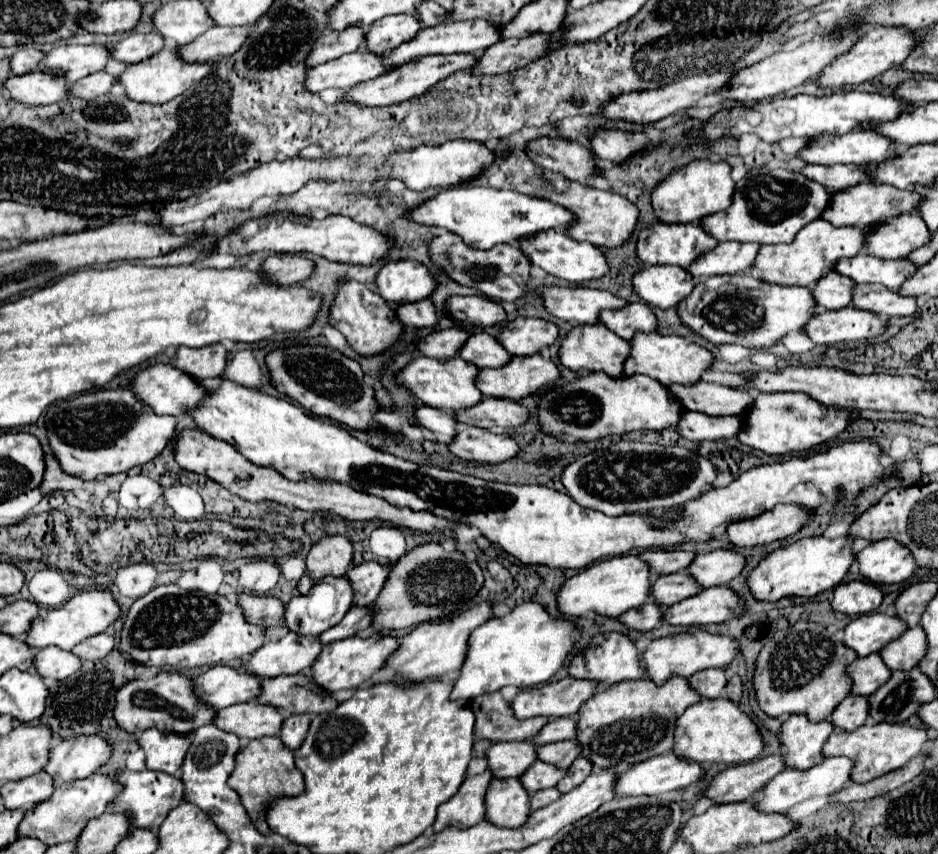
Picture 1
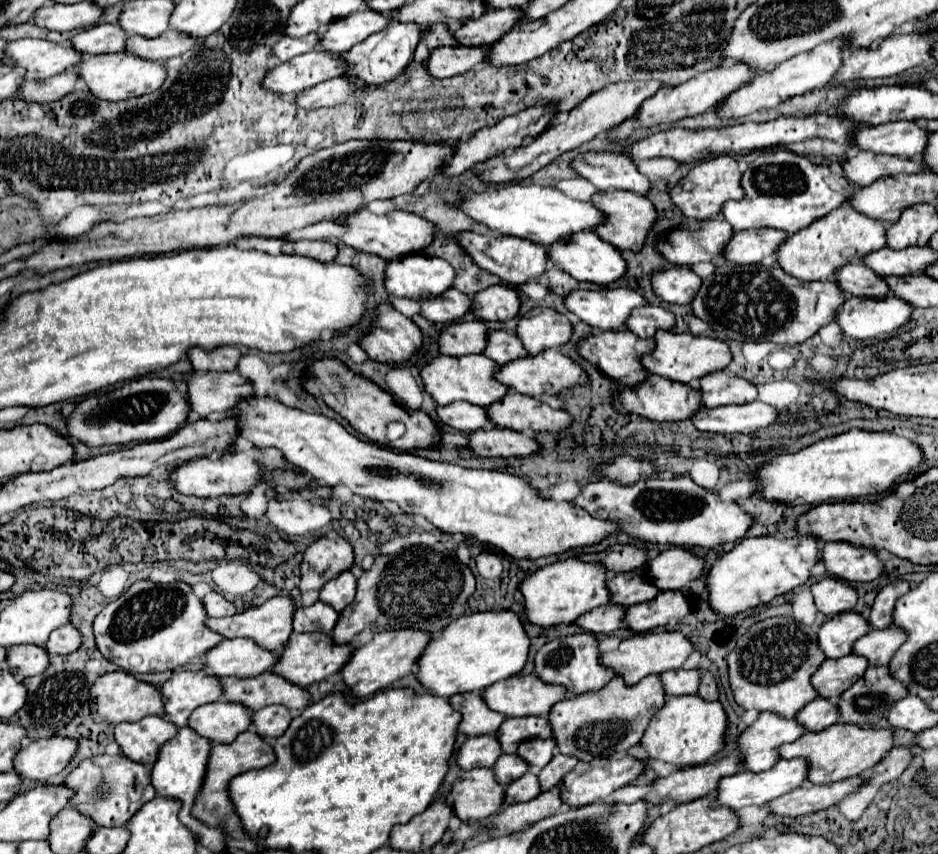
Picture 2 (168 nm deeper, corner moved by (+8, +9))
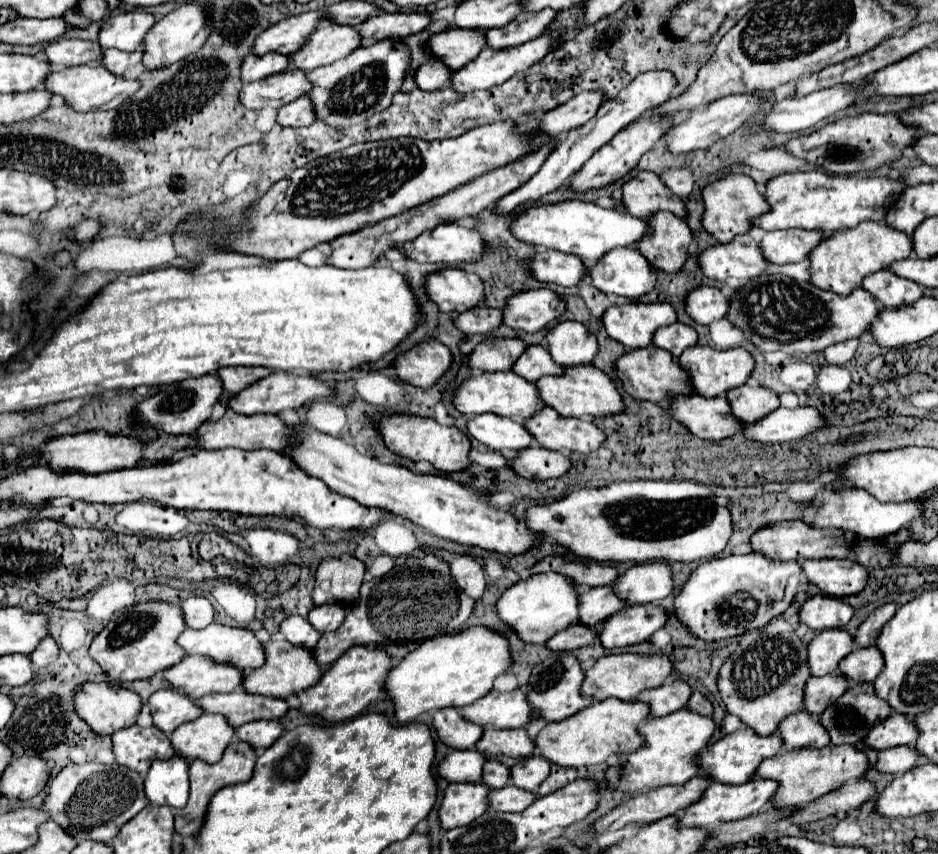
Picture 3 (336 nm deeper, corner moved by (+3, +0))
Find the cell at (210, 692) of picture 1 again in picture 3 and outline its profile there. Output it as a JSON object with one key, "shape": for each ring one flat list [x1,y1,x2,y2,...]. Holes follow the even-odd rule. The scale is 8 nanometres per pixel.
{"shape":[[157,690,149,698,153,724,163,730,165,734,171,734,177,730,177,726,199,718,203,712,197,708,193,698,185,698,185,692,177,690]]}

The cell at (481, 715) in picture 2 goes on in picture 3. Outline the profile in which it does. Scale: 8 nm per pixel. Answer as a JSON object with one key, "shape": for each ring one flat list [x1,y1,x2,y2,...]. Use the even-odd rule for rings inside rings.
{"shape":[[457,708,437,710,433,716,433,724,437,728,439,738,447,746,457,748,457,750,473,748,483,732,483,728,479,724,471,724,469,720,465,720]]}

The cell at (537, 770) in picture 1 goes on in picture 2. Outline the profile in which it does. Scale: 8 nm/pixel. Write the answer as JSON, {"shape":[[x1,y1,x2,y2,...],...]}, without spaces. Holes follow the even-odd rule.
{"shape":[[502,753,496,759,492,771,494,771,496,781,506,787,512,779,518,779,520,775,524,775,528,771,528,765,518,755,506,755,506,753]]}

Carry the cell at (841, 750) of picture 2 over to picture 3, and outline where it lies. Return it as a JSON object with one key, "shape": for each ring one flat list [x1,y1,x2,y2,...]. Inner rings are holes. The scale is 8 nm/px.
{"shape":[[829,744,819,750,801,748,797,752,779,752,773,758,767,758,761,762,757,776,759,778,771,778,779,782,779,790,773,796,773,802,783,808,787,804,809,804,837,788,841,788,849,778,861,778,869,768,869,758,865,752,861,752,855,746,849,744]]}

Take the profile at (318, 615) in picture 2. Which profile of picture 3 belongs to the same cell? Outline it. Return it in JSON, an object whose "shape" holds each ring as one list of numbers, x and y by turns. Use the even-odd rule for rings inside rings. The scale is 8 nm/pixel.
{"shape":[[289,616,281,624,281,632,285,638,295,644,295,646,305,646,305,648,315,648,317,640,321,638,321,632,317,632,307,618,301,616]]}

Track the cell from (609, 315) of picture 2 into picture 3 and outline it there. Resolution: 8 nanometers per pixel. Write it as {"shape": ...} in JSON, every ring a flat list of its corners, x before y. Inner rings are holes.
{"shape":[[629,302,607,308,601,322,613,340,621,342,627,350,635,350,649,346,653,332,659,326,677,322,677,314,667,302]]}

